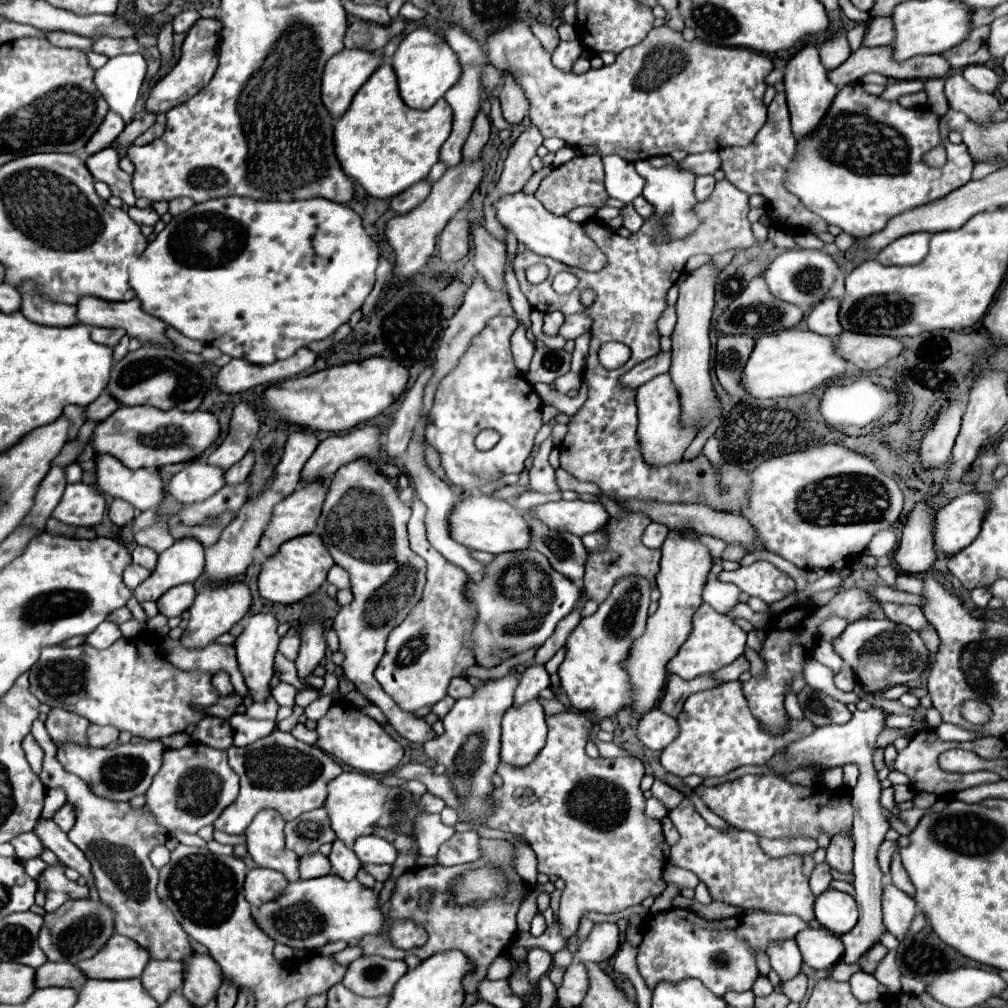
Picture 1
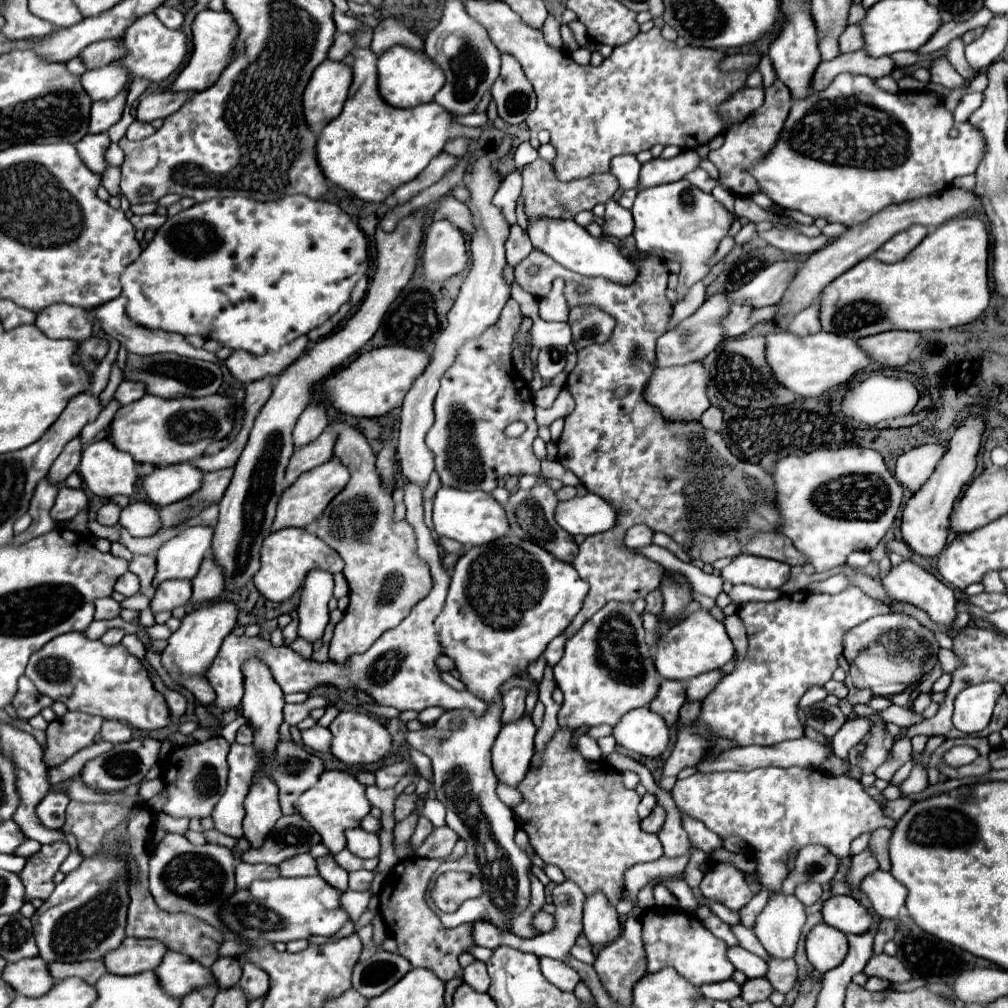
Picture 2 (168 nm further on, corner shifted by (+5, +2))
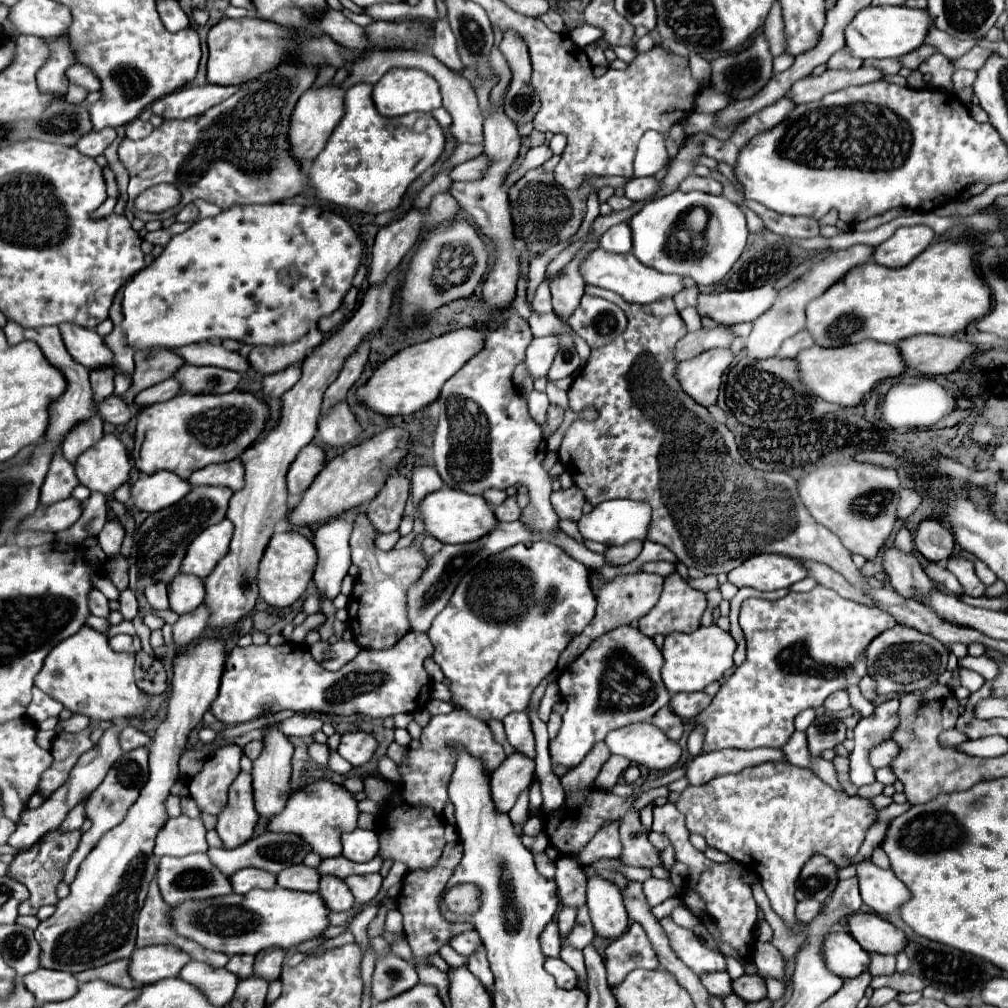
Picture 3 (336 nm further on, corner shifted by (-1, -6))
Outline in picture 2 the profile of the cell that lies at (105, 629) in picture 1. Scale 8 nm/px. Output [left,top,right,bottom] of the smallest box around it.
[102,629,126,645]

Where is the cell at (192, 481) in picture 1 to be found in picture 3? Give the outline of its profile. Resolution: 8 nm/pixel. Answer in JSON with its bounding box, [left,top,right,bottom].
[132,471,190,513]

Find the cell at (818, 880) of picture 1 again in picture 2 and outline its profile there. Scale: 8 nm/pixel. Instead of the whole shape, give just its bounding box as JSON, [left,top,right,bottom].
[796,881,822,907]

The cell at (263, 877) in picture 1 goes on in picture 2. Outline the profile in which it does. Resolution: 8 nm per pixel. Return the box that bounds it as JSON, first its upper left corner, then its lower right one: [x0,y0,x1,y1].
[236,863,280,889]

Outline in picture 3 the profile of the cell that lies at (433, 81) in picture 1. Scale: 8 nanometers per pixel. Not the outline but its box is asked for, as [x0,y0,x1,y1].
[372,67,442,117]

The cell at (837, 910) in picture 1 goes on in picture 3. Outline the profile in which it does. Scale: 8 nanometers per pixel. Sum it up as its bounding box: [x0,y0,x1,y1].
[848,913,904,953]

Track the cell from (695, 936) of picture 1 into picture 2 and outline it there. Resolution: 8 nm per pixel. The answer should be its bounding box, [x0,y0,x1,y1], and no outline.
[642,909,734,987]

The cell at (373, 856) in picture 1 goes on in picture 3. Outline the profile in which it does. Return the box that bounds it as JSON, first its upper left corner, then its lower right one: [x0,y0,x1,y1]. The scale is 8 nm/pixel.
[342,829,380,863]

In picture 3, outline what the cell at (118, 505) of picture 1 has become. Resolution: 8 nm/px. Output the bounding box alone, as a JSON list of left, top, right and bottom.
[98,519,124,555]

